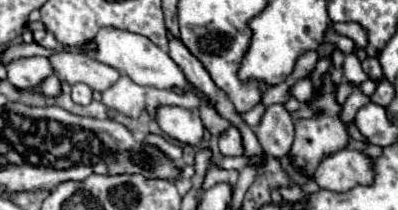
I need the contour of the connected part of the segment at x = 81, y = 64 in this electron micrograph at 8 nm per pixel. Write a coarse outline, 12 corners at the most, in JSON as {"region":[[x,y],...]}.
{"region":[[54,52],[48,60],[70,86],[104,92],[118,72],[82,52]]}

